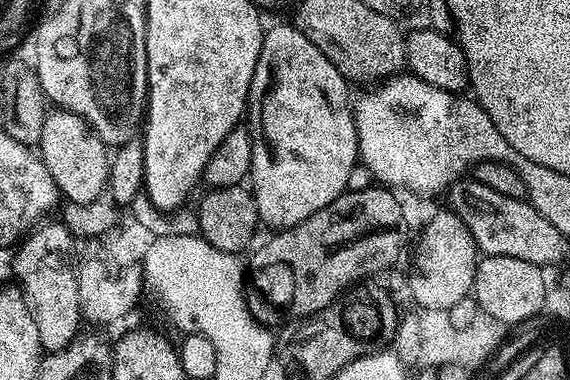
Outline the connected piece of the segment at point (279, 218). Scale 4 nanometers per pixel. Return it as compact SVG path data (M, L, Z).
M287 25L287 27L268 26L264 30L261 53L257 57L257 69L253 73L253 81L251 82L251 92L247 94L245 123L250 130L252 143L249 190L251 196L255 199L260 220L266 226L268 223L269 226L273 227L271 229L293 227L299 222L305 221L307 217L312 217L313 213L317 213L319 209L325 208L335 198L348 190L349 184L347 182L351 179L351 166L354 163L358 164L360 157L359 138L357 137L357 129L355 128L353 103L350 98L347 100L347 87L349 87L349 80L334 67L333 62L329 61L329 58L325 57L325 53L321 53L321 50L313 45L312 41L309 41L308 37L305 37L302 32L299 32L294 25Z

